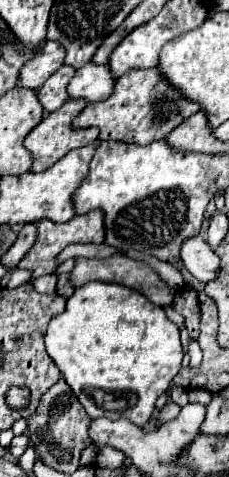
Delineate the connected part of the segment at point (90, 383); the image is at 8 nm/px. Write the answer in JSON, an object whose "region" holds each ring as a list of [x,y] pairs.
{"region":[[[91,281],[75,289],[75,293],[67,299],[65,311],[49,321],[45,349],[91,419],[127,417],[137,427],[143,427],[151,419],[157,397],[169,389],[183,359],[179,329],[169,321],[161,307],[153,305],[145,295],[131,287],[99,281]]]}

